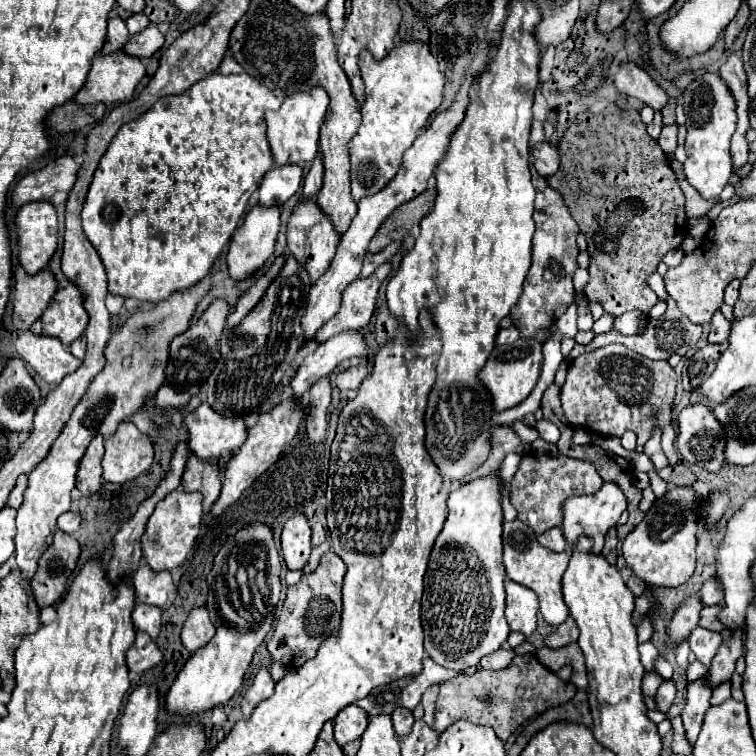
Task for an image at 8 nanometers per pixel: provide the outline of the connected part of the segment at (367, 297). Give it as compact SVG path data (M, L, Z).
M382 264L372 276L368 278L356 278L352 286L348 286L342 294L340 310L330 322L316 334L316 342L326 342L328 338L344 332L344 330L362 330L368 320L374 314L376 308L376 296L382 286L382 282L390 276L392 266Z

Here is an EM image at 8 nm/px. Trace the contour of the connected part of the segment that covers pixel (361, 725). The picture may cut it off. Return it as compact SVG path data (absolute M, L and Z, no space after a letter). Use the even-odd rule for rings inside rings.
M356 704L346 706L334 720L334 738L340 746L356 740L368 726L368 714L360 710Z

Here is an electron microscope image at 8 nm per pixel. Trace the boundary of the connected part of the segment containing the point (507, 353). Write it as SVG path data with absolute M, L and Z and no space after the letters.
M518 338L516 342L508 346L496 346L492 350L492 358L488 358L484 370L480 370L480 380L484 386L488 386L492 398L494 398L494 410L502 412L508 408L518 406L528 398L532 388L536 386L542 370L542 342L536 338Z

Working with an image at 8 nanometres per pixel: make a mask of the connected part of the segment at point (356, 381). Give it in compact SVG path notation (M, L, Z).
M362 364L350 366L348 370L344 370L336 376L336 386L340 390L356 390L364 378L366 378L366 366L362 366Z

